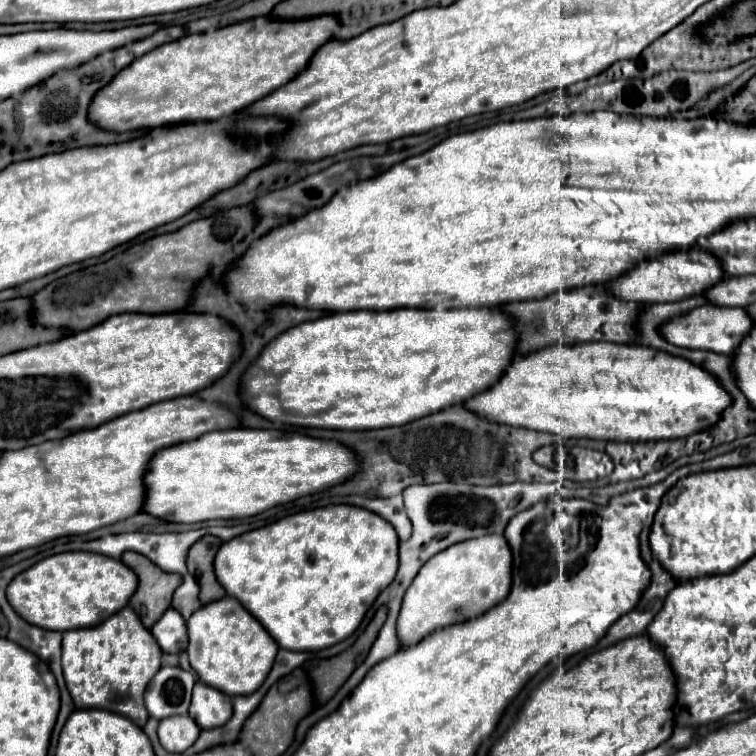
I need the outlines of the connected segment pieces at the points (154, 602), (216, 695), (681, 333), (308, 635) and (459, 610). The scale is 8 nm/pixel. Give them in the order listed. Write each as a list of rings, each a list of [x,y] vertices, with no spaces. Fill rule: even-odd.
[[[124,552],[122,562],[138,574],[138,592],[130,598],[130,608],[140,616],[146,628],[152,628],[156,620],[170,608],[174,590],[182,584],[182,576],[162,572],[146,556],[138,552]]]
[[[202,682],[194,686],[192,704],[190,704],[190,718],[202,728],[212,730],[224,726],[232,716],[232,700],[230,696],[210,688]]]
[[[700,306],[694,308],[692,312],[678,316],[664,324],[660,328],[662,336],[682,348],[700,348],[700,350],[710,350],[716,354],[726,354],[732,356],[736,348],[742,344],[742,340],[748,336],[748,332],[754,328],[754,320],[744,308],[728,308],[728,306]]]
[[[348,504],[316,508],[224,542],[214,570],[228,596],[238,600],[286,650],[322,650],[346,640],[362,622],[378,594],[398,572],[398,534],[374,512]]]
[[[482,536],[458,542],[438,556],[432,556],[418,572],[404,594],[402,610],[396,622],[396,634],[402,646],[414,646],[432,632],[474,620],[500,604],[512,586],[512,552],[504,536]]]

